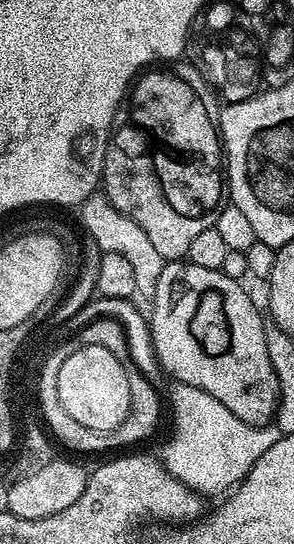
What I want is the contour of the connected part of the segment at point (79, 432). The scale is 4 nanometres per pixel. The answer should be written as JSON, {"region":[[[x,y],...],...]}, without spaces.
{"region":[[[60,341],[47,355],[50,362],[47,362],[46,373],[43,374],[43,405],[46,409],[41,413],[46,425],[54,426],[55,433],[58,434],[57,440],[60,447],[67,450],[76,450],[79,454],[103,454],[108,452],[119,452],[124,448],[134,447],[142,443],[139,434],[144,434],[146,439],[154,435],[154,430],[159,426],[159,394],[155,391],[156,383],[152,379],[145,377],[140,371],[135,374],[135,414],[127,414],[121,424],[112,430],[98,430],[97,428],[85,428],[85,424],[77,424],[73,418],[63,418],[63,410],[59,410],[61,400],[57,396],[57,378],[55,377],[55,366],[59,366],[59,358],[69,360],[73,356],[71,346],[64,346]]]}

